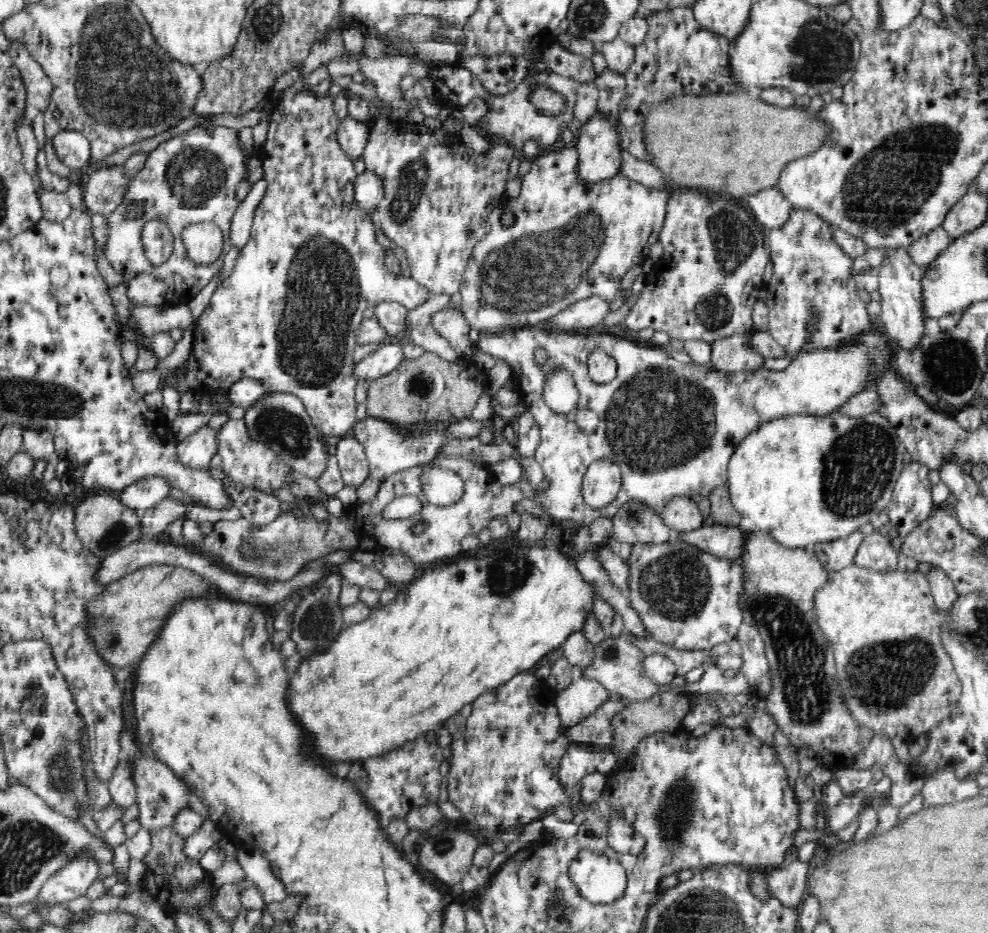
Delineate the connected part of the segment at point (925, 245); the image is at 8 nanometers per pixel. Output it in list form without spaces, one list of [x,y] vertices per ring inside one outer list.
[[[941,226],[932,230],[928,235],[917,239],[906,250],[913,263],[924,271],[948,244],[950,244],[950,238]]]

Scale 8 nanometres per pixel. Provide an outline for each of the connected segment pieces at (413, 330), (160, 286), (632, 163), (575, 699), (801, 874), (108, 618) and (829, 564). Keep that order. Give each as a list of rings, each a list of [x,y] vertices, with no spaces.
[[[434,294],[432,298],[414,310],[407,312],[407,338],[404,342],[422,346],[425,351],[436,353],[441,359],[454,362],[459,357],[456,351],[434,328],[431,314],[444,308],[450,302],[451,295]]]
[[[152,273],[137,274],[126,289],[130,304],[162,306],[168,295],[168,283]]]
[[[621,144],[620,147],[620,174],[636,182],[648,185],[649,188],[667,190],[668,184],[662,182],[660,170],[656,170],[656,167],[652,166],[648,161],[643,161],[638,159],[638,157],[634,157],[634,155],[632,155],[626,147],[621,146]]]
[[[576,676],[569,686],[559,691],[557,706],[561,715],[561,726],[573,725],[606,702],[613,694],[600,682]]]
[[[792,857],[787,860],[787,862],[781,865],[776,869],[768,869],[770,870],[770,880],[769,889],[771,892],[774,892],[780,900],[783,900],[787,905],[798,905],[801,900],[806,895],[806,887],[807,887],[807,876],[808,876],[808,867],[809,863],[806,861],[802,861],[802,859],[797,857]]]
[[[149,564],[125,574],[118,580],[109,582],[100,594],[90,599],[83,610],[83,629],[91,640],[97,655],[112,670],[129,667],[137,663],[150,643],[156,638],[157,632],[173,604],[188,595],[206,595],[210,593],[210,585],[202,577],[190,569],[167,564]]]
[[[854,531],[845,537],[815,544],[811,549],[828,571],[839,571],[855,562],[858,548],[864,538],[862,532]]]

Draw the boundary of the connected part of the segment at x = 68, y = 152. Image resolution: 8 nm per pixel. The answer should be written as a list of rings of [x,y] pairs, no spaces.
[[[61,130],[54,138],[54,149],[70,169],[84,168],[90,164],[92,145],[81,132]]]

